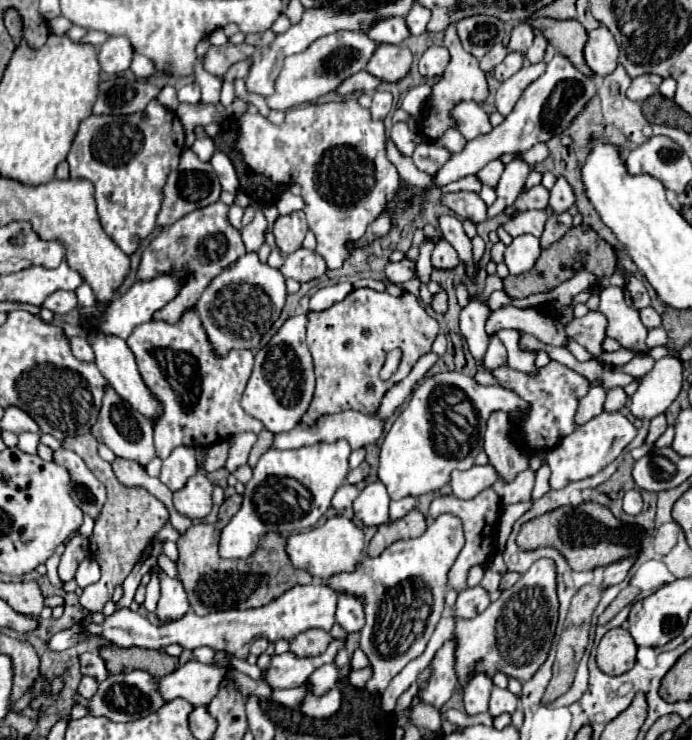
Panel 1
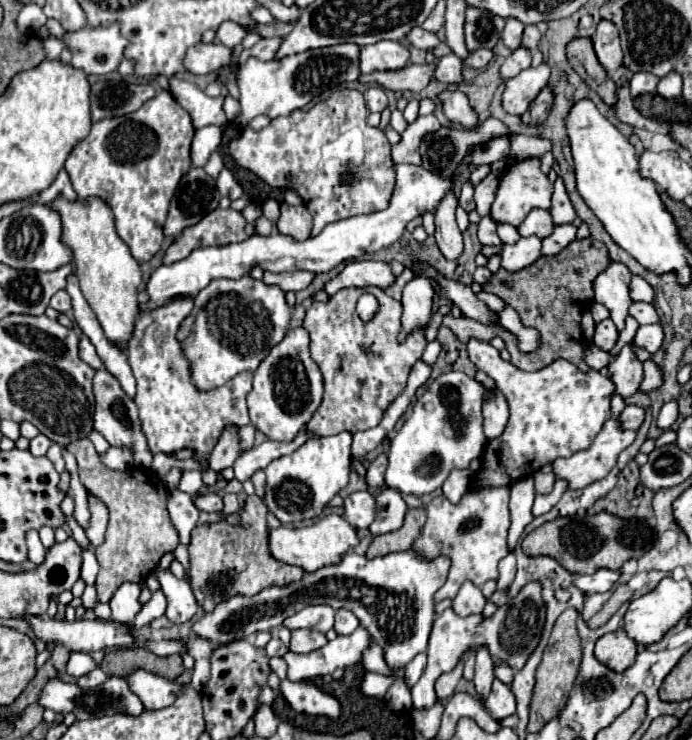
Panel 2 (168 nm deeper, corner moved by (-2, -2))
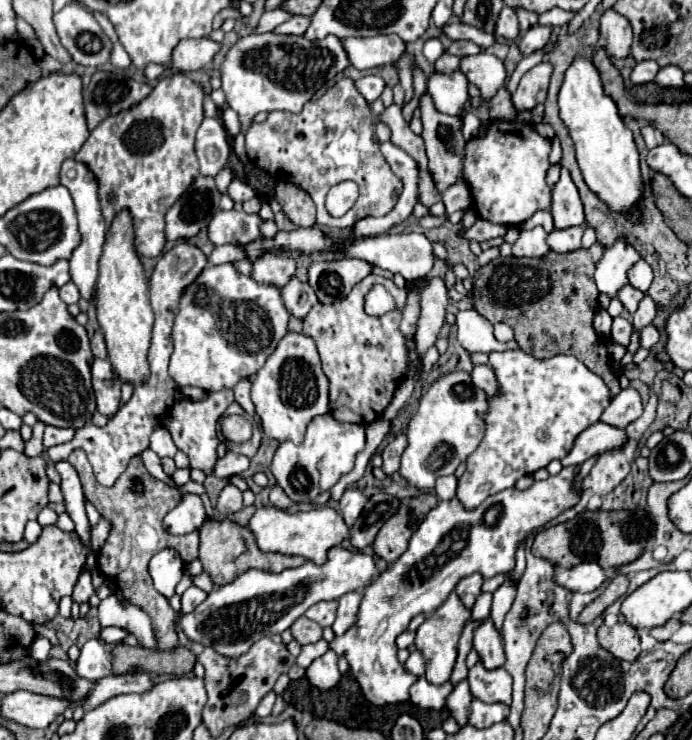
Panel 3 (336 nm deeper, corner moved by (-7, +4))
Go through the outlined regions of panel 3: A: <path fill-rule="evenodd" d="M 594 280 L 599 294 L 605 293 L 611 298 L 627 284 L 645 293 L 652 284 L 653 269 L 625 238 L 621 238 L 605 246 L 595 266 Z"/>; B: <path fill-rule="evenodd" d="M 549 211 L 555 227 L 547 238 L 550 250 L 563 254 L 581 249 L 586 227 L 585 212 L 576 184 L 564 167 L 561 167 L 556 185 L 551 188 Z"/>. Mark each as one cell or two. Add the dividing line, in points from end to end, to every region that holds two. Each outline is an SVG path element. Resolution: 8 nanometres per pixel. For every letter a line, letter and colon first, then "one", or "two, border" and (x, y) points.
A: two, border (640, 258), (626, 271), (628, 283)
B: two, border (584, 227), (582, 225), (575, 225), (568, 228), (555, 229)

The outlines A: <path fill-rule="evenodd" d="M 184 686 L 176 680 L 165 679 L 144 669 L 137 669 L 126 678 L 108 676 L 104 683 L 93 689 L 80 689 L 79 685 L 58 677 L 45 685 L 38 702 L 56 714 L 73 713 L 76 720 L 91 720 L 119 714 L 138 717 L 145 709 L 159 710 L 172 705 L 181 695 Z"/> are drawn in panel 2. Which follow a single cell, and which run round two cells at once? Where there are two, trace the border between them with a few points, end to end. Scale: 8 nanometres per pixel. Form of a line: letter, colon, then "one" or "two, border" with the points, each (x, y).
A: two, border (126, 677), (130, 688), (145, 708)

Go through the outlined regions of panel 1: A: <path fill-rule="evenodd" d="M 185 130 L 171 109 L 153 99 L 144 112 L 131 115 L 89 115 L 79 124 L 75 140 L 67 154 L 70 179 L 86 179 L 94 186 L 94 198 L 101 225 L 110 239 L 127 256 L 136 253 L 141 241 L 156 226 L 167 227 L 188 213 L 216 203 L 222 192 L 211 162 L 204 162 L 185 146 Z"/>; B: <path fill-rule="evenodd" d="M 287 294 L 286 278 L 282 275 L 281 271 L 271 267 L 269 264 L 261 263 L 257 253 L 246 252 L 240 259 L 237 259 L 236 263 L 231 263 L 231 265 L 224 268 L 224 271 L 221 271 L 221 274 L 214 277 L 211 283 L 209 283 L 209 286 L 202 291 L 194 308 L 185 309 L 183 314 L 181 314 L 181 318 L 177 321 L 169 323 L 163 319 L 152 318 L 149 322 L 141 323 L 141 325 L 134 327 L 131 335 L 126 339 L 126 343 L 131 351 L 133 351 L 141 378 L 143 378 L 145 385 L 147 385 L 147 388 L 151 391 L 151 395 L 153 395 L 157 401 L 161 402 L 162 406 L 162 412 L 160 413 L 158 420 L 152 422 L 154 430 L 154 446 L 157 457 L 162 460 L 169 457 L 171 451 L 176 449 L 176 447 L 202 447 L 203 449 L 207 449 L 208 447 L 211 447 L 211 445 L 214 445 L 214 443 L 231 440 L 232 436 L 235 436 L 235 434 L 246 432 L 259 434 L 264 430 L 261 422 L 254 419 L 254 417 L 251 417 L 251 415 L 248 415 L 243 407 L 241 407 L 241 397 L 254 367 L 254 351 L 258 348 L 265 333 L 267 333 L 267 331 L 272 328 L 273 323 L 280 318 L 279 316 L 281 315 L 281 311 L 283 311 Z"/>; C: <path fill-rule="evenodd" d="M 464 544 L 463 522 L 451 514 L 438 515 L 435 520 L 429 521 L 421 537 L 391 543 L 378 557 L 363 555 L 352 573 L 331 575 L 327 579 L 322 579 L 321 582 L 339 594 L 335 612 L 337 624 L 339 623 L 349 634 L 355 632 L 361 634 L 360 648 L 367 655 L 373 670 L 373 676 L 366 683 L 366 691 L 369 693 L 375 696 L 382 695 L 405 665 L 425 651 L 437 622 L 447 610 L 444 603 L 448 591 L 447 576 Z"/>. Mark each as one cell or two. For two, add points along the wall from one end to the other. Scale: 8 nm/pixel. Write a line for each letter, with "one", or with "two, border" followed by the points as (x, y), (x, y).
A: two, border (185, 148), (180, 153), (176, 167), (168, 173), (161, 206), (155, 220), (156, 225)
B: two, border (194, 308), (212, 350), (216, 355), (223, 357), (232, 349), (251, 349), (253, 351)
C: two, border (339, 594), (346, 592), (357, 596), (362, 601), (364, 623), (360, 631)

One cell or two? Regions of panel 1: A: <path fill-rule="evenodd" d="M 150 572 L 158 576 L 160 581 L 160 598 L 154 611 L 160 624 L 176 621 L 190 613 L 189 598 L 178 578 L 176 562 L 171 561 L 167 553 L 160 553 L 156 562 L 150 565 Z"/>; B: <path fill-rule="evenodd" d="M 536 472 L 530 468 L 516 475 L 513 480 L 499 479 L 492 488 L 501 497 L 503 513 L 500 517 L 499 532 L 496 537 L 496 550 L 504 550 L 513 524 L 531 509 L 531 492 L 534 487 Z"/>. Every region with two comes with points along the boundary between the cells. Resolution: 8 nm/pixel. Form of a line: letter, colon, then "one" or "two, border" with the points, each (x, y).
A: two, border (157, 561), (170, 576), (177, 578)
B: two, border (531, 500), (517, 502), (504, 505)

